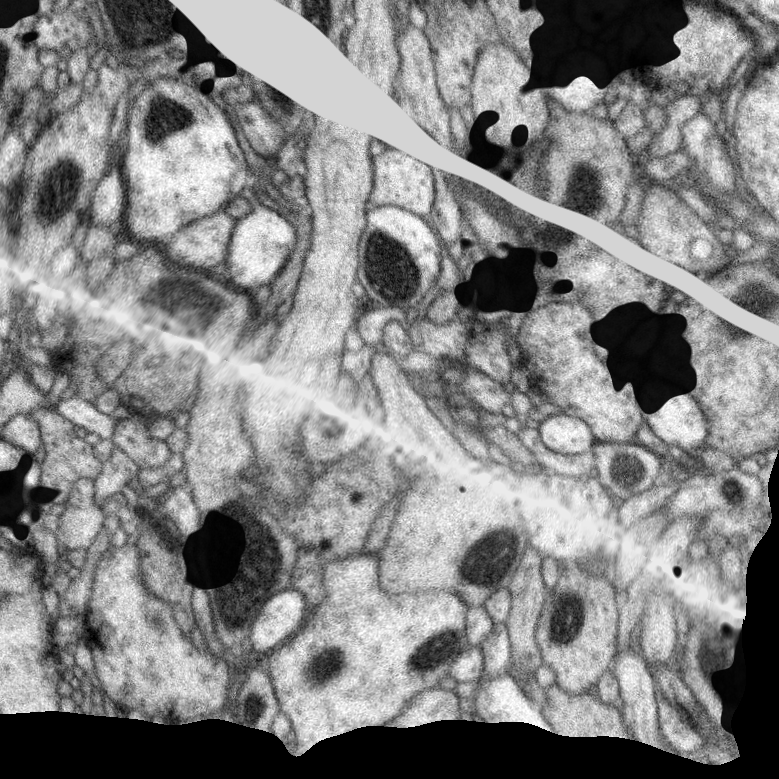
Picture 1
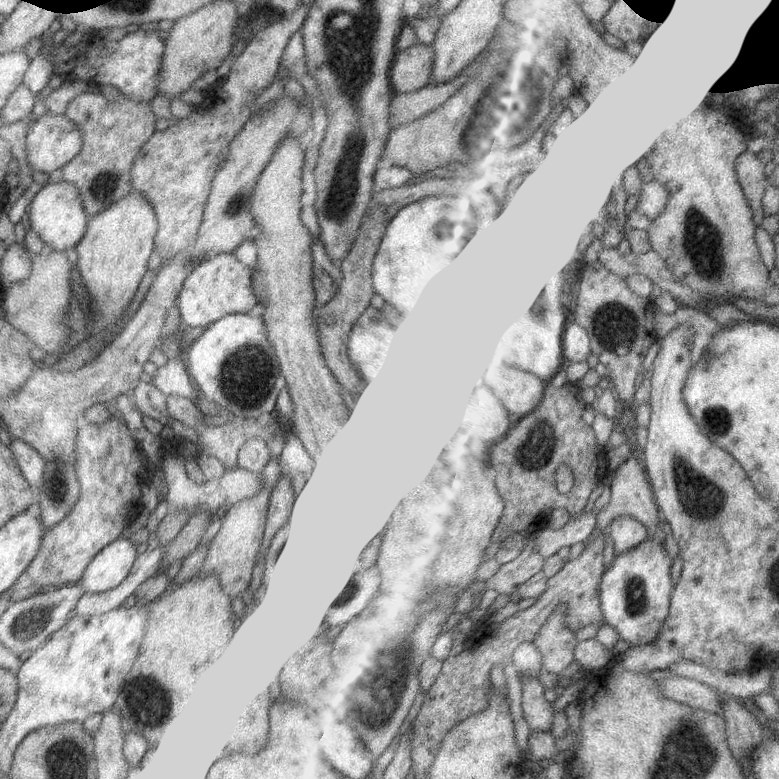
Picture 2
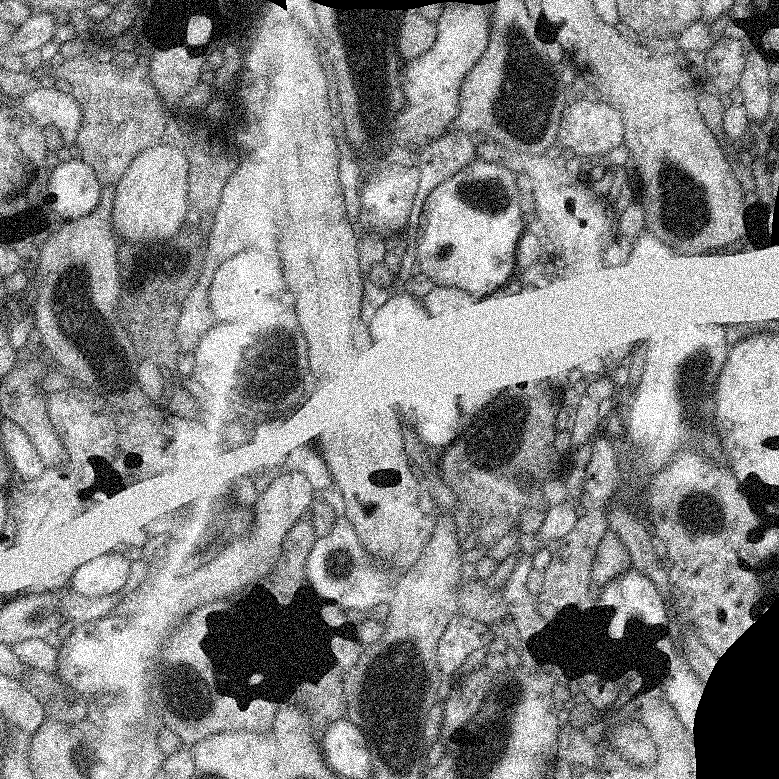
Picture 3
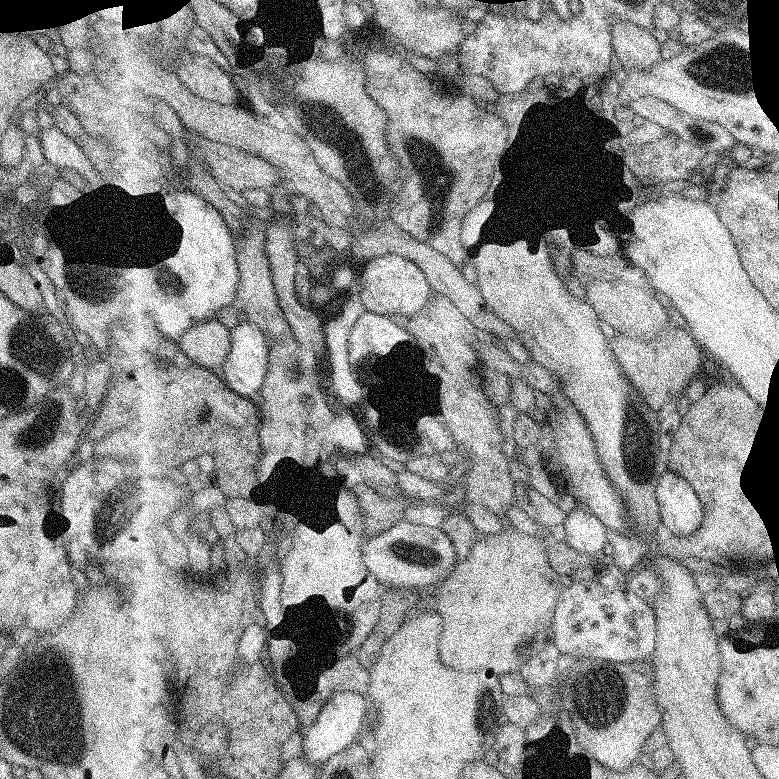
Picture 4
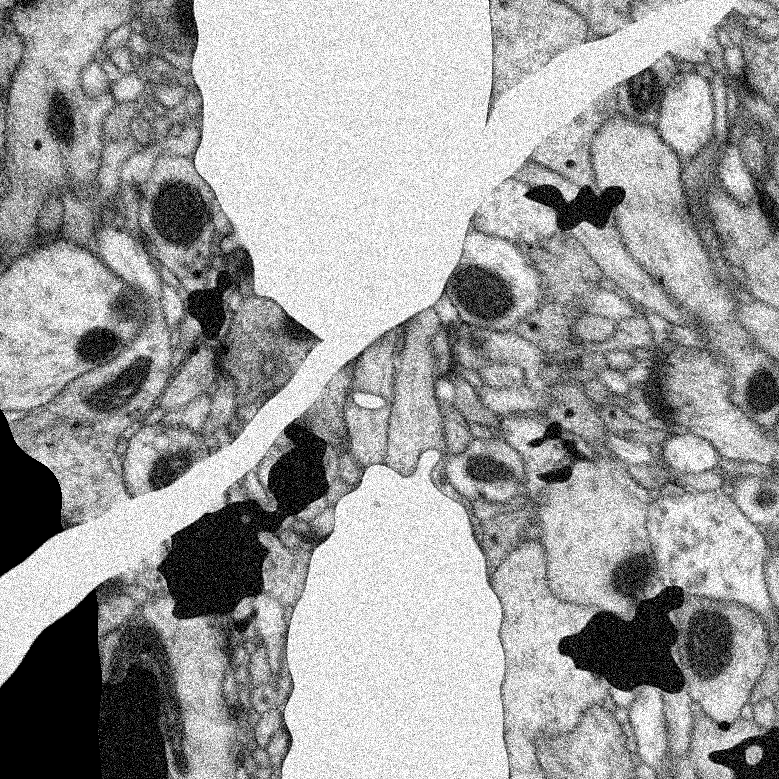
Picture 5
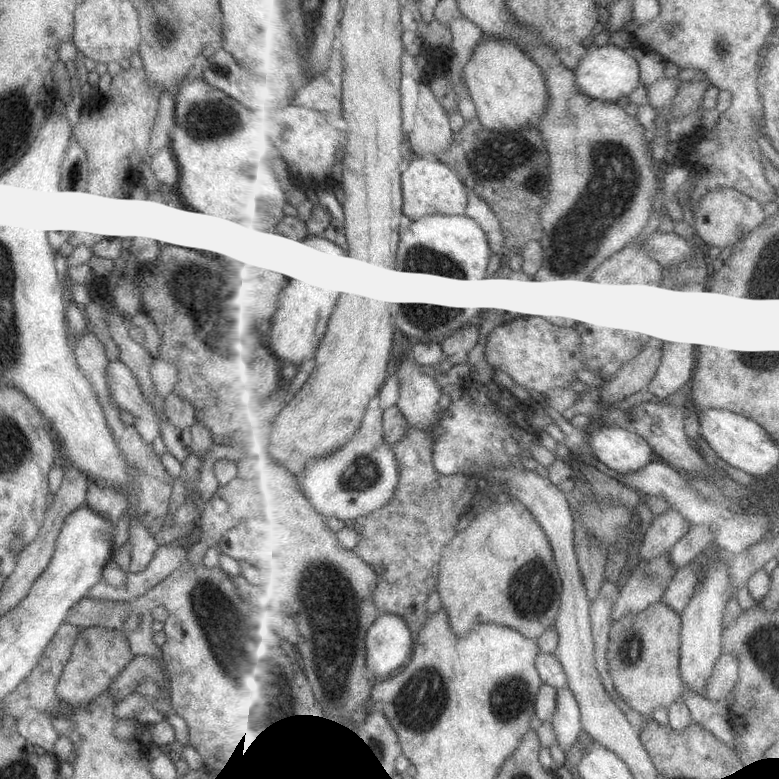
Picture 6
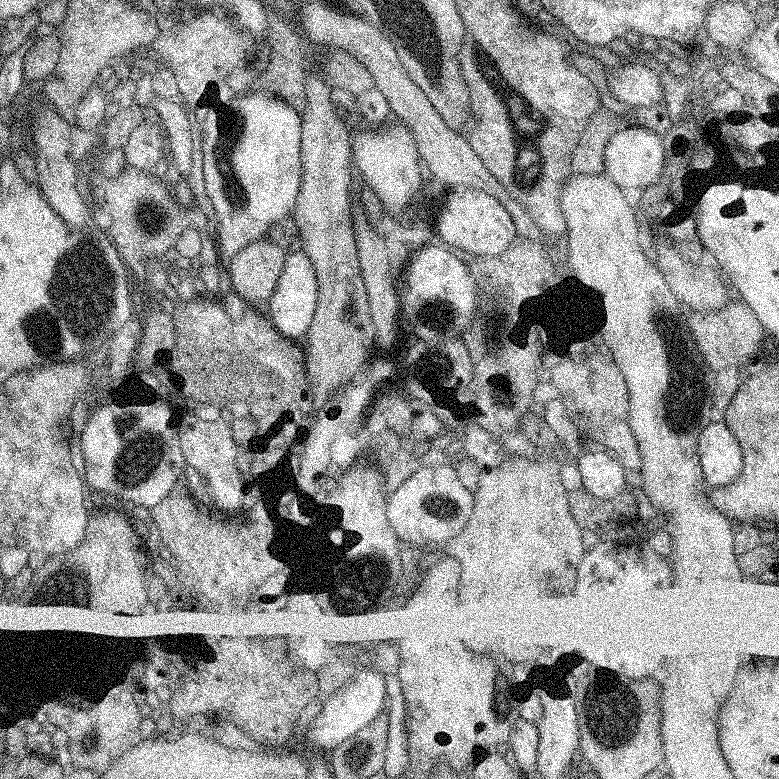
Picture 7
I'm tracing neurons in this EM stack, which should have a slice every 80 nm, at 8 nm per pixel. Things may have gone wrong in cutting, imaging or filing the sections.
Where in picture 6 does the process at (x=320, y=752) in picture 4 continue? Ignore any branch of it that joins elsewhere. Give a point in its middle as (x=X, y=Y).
(x=388, y=645)

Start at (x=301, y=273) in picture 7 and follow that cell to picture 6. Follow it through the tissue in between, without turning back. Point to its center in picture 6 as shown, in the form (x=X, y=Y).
(x=309, y=300)

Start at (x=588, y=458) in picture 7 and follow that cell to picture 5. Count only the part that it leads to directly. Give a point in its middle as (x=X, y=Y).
(x=685, y=453)

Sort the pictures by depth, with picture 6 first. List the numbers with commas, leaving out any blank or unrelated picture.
6, 3, 1, 2, 5, 4, 7

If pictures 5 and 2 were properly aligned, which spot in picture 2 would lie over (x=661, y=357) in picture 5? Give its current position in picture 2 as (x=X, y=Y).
(x=138, y=432)

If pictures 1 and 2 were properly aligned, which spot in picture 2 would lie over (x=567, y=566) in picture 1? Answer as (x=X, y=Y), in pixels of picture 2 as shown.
(x=66, y=723)

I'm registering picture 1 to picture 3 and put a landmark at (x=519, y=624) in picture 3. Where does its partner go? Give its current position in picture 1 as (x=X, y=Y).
(x=118, y=493)

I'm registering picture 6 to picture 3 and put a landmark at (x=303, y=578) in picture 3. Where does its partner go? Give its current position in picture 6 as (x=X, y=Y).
(x=407, y=484)

